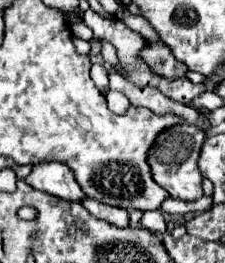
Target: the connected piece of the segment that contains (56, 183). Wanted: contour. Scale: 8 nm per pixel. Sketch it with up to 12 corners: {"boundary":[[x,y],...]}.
{"boundary":[[62,162],[36,164],[26,182],[68,202],[86,198]]}

